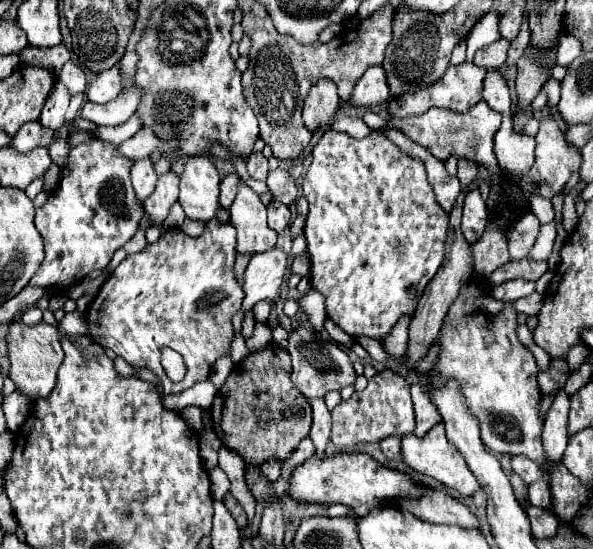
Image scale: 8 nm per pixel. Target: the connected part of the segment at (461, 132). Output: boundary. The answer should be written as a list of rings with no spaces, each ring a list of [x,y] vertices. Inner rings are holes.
[[[480,101],[478,105],[472,107],[472,113],[456,113],[450,109],[428,109],[424,115],[418,117],[408,117],[408,119],[390,119],[390,125],[394,129],[404,131],[412,141],[426,145],[434,157],[440,157],[442,161],[446,161],[452,153],[458,153],[464,159],[476,161],[478,165],[486,167],[490,173],[498,173],[498,161],[496,155],[492,151],[492,139],[496,135],[496,131],[500,129],[502,123],[502,115],[492,111],[484,101]]]

